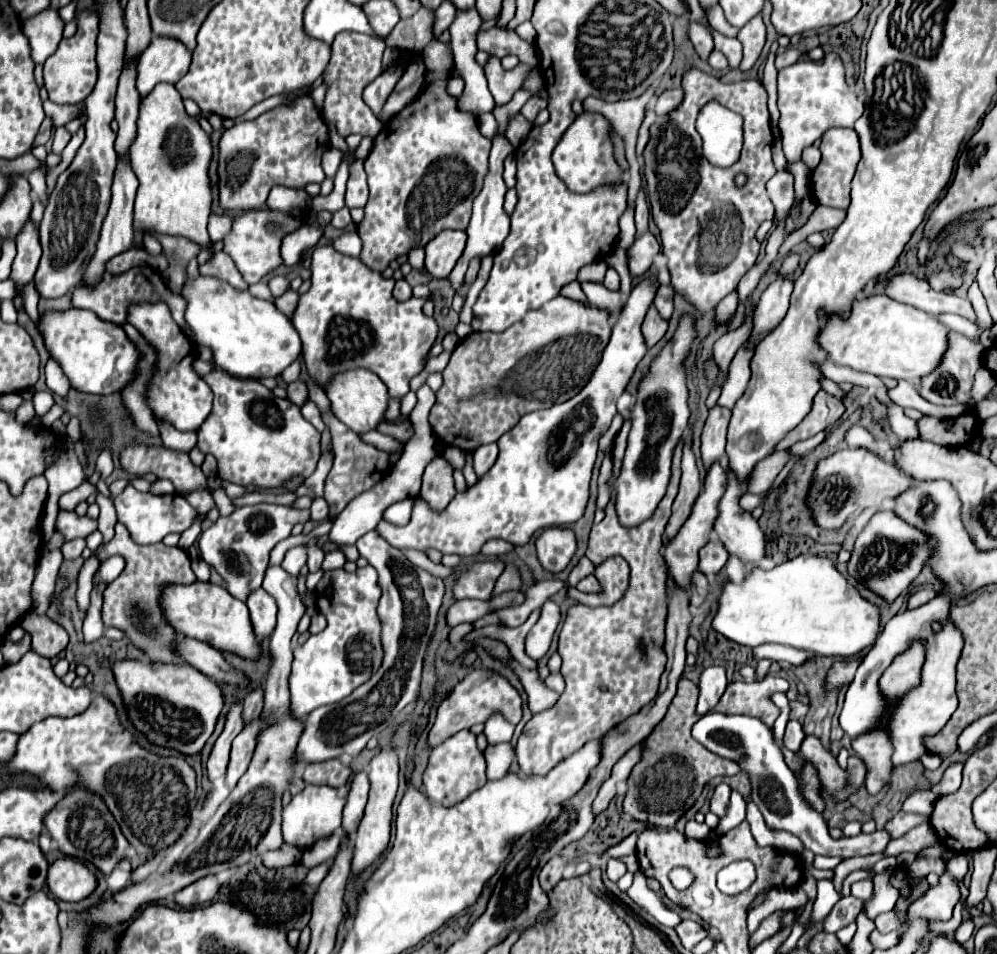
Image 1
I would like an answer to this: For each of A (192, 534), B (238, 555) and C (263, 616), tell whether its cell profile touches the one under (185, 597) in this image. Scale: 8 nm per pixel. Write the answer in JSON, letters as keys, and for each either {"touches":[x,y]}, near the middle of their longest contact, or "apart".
{"A":"apart","B":{"touches":[232,594]},"C":{"touches":[250,621]}}

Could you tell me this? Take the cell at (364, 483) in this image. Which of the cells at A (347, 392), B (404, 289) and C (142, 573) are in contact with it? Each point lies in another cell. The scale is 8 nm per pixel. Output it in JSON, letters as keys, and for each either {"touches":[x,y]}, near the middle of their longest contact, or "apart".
{"A":{"touches":[343,423]},"B":"apart","C":"apart"}

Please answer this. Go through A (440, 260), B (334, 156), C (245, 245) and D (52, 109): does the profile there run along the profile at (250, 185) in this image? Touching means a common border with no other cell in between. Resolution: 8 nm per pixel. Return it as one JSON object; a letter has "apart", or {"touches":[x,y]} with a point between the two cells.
{"A":"apart","B":{"touches":[321,162]},"C":{"touches":[253,208]},"D":"apart"}

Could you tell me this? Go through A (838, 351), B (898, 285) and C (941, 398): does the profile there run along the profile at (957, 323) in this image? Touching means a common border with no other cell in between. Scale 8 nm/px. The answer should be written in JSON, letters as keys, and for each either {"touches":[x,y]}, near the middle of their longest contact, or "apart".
{"A":{"touches":[942,323]},"B":{"touches":[958,315]},"C":{"touches":[964,335]}}

